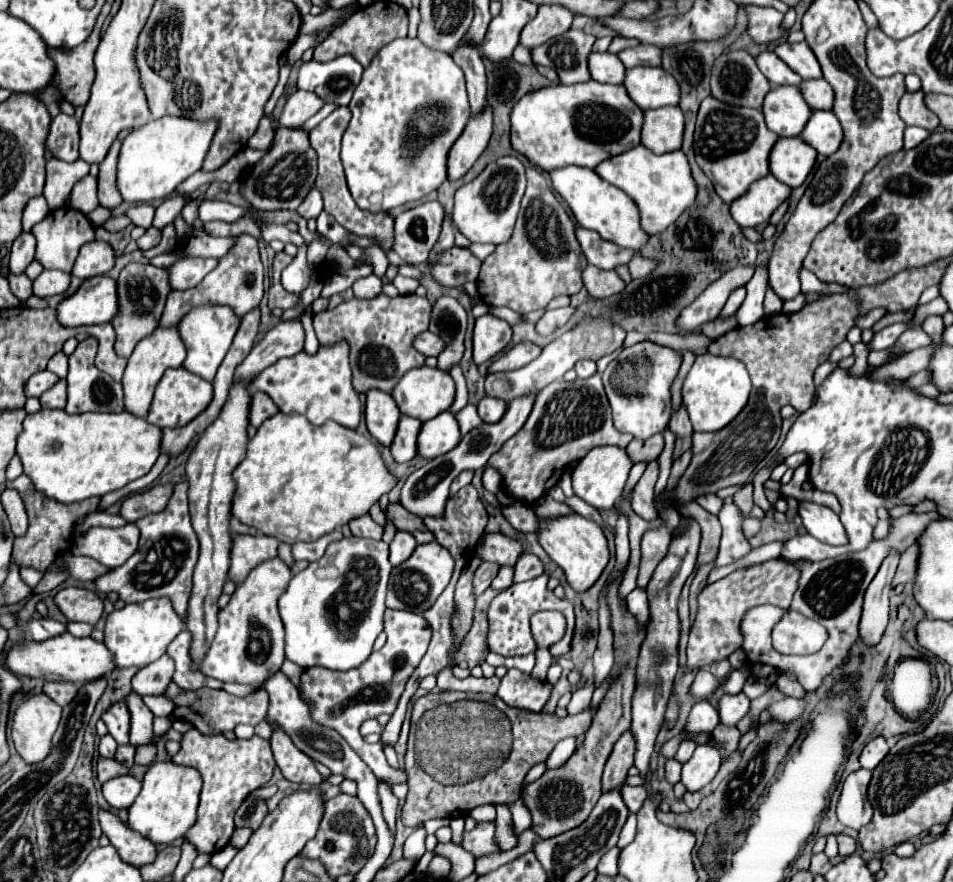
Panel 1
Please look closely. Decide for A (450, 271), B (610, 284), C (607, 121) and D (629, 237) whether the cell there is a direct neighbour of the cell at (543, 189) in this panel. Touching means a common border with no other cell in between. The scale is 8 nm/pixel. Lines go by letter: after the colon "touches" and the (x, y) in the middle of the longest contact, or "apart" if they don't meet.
A: touches (479, 271)
B: touches (582, 277)
C: touches (539, 169)
D: touches (561, 200)

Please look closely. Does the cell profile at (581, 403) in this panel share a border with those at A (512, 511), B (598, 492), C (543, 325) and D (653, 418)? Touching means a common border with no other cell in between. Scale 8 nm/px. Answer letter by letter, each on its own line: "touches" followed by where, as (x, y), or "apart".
A: touches (525, 501)
B: touches (598, 446)
C: apart
D: touches (611, 411)

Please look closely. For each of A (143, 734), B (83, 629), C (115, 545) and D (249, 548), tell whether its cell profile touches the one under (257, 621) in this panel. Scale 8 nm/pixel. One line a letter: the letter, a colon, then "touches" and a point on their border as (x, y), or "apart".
A: apart
B: apart
C: apart
D: touches (255, 567)

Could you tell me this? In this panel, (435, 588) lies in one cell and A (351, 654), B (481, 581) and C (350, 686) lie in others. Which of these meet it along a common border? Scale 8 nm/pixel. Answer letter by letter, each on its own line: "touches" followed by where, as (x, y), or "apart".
A: touches (386, 587)
B: apart
C: touches (405, 610)

